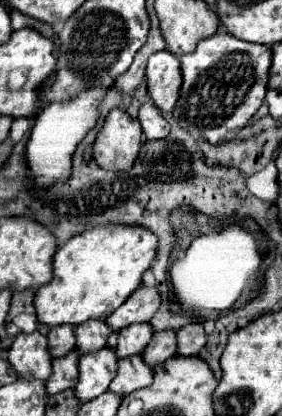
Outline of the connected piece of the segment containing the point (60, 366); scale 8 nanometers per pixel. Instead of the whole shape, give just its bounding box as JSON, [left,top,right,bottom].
[46,352,78,394]

